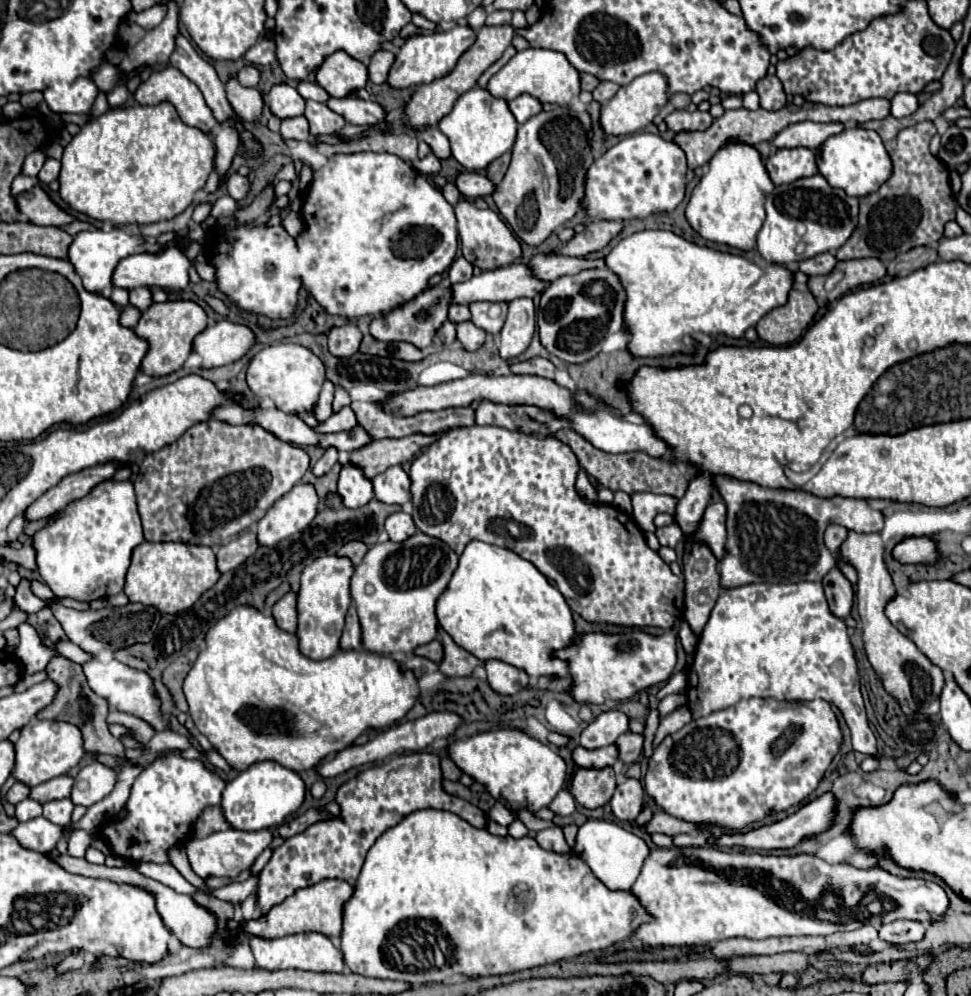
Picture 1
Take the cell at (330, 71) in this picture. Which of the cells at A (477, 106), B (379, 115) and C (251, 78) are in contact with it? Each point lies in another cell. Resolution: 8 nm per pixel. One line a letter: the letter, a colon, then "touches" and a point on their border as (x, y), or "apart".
A: apart
B: touches (342, 97)
C: apart

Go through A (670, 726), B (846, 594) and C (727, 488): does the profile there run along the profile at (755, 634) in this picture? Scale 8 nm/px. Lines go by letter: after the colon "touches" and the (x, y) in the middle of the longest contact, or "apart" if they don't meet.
A: touches (690, 712)
B: touches (827, 603)
C: touches (772, 583)

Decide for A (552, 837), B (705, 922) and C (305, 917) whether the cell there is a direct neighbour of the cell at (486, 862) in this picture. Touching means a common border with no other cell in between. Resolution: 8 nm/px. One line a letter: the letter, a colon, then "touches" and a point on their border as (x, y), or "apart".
A: touches (549, 850)
B: touches (646, 911)
C: touches (342, 910)

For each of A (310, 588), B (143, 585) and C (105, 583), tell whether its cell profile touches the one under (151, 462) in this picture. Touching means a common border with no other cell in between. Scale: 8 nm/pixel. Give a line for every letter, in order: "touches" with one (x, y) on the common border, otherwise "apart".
A: apart
B: touches (181, 542)
C: touches (137, 510)

